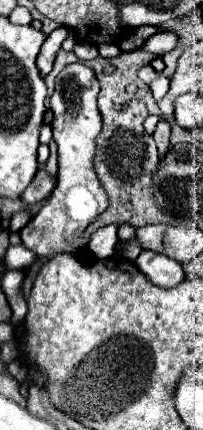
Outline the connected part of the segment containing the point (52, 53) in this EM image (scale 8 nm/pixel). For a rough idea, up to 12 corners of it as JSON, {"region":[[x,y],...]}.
{"region":[[56,28],[40,48],[40,74],[52,70],[54,58],[68,36],[66,28]]}

